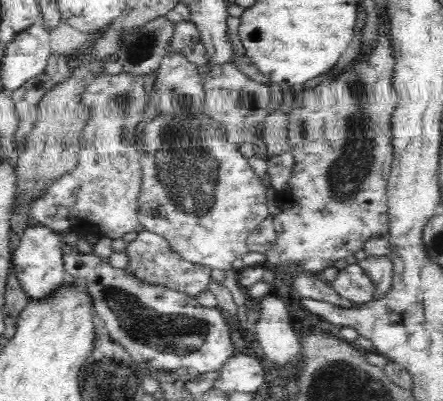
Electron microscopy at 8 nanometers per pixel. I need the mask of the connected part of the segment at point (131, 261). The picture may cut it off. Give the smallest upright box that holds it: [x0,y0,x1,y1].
[123,230,213,299]

